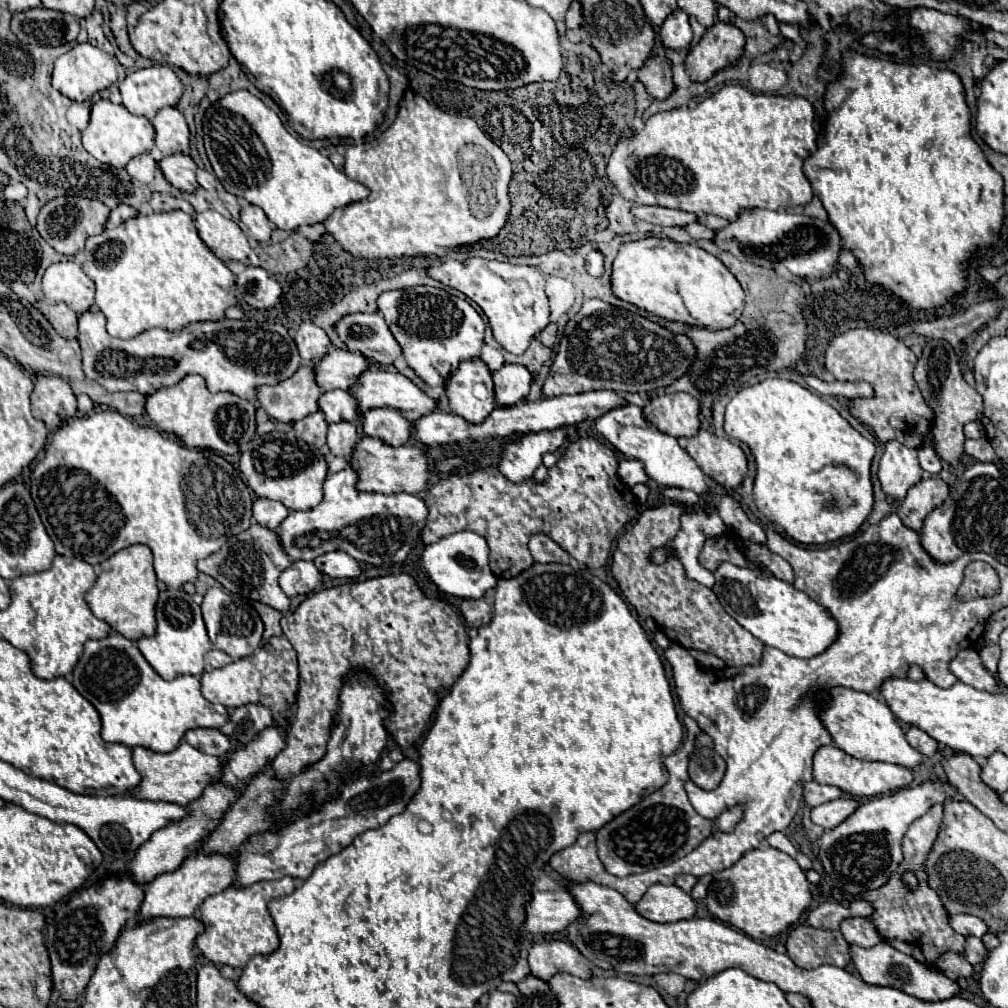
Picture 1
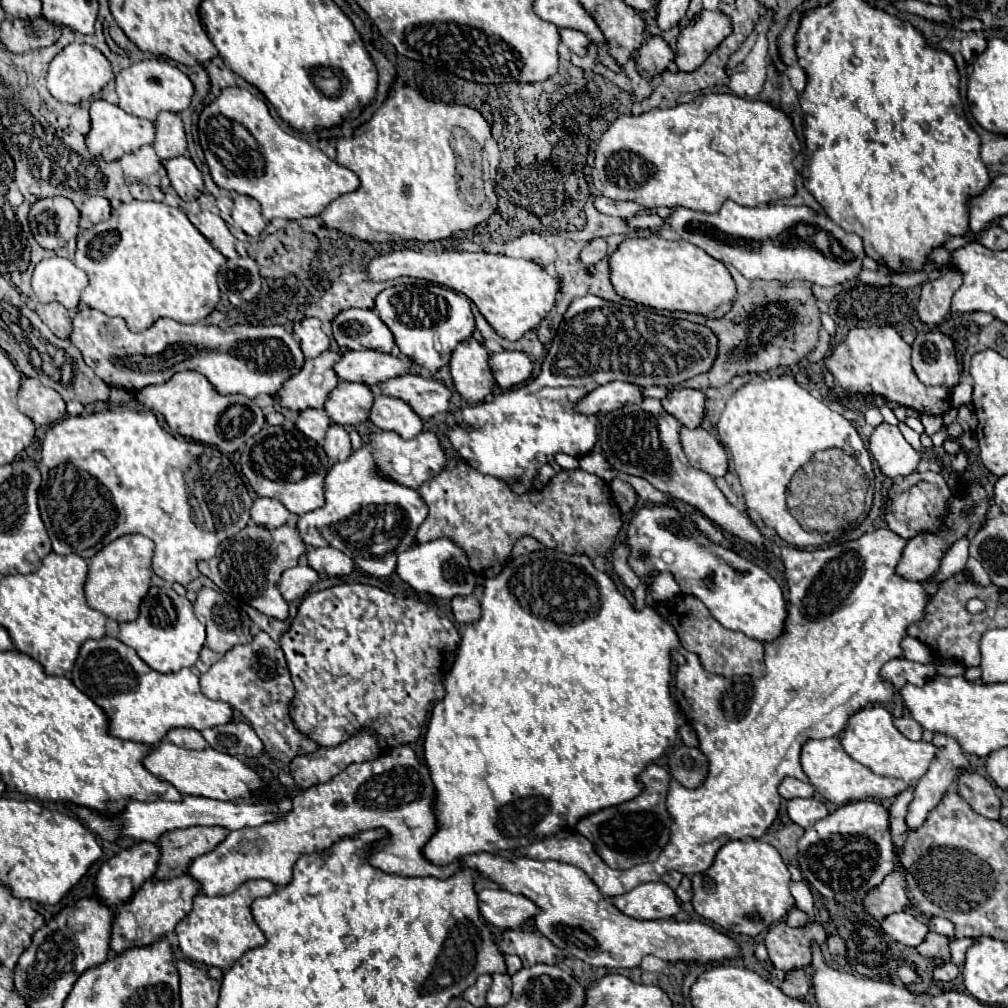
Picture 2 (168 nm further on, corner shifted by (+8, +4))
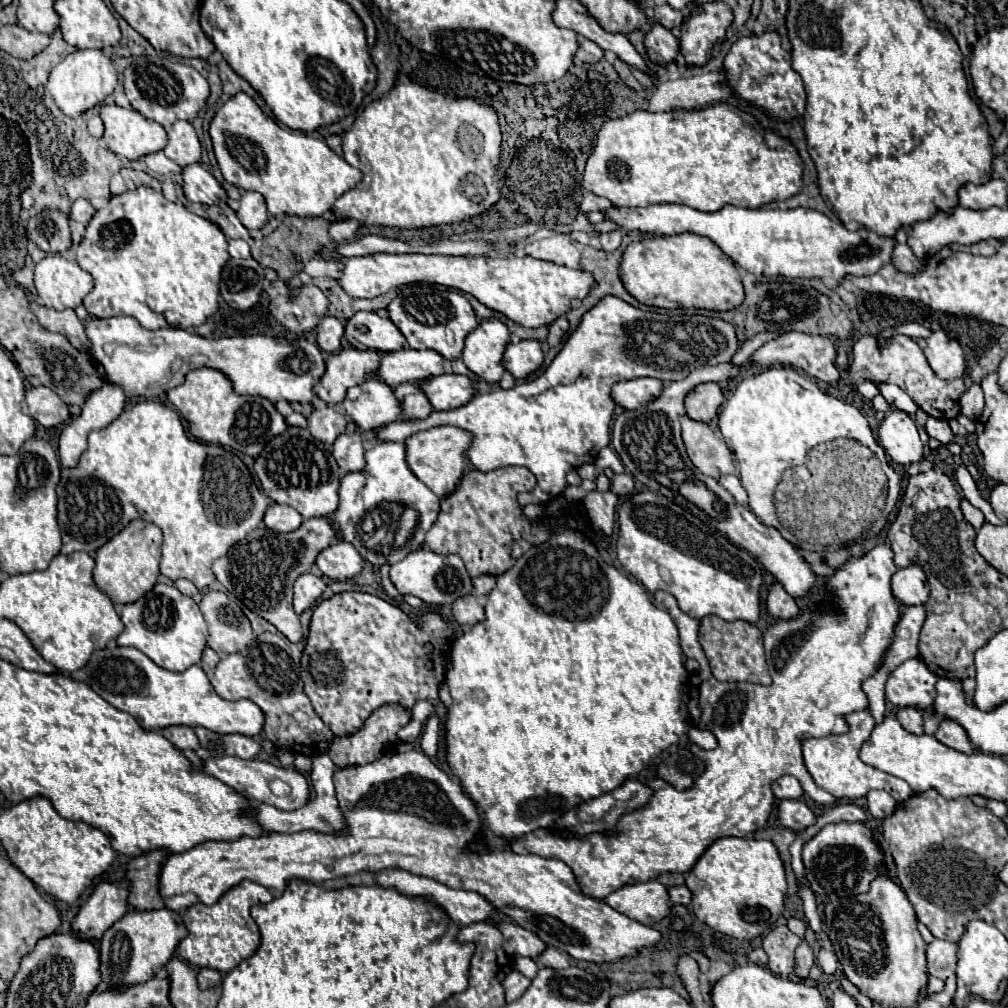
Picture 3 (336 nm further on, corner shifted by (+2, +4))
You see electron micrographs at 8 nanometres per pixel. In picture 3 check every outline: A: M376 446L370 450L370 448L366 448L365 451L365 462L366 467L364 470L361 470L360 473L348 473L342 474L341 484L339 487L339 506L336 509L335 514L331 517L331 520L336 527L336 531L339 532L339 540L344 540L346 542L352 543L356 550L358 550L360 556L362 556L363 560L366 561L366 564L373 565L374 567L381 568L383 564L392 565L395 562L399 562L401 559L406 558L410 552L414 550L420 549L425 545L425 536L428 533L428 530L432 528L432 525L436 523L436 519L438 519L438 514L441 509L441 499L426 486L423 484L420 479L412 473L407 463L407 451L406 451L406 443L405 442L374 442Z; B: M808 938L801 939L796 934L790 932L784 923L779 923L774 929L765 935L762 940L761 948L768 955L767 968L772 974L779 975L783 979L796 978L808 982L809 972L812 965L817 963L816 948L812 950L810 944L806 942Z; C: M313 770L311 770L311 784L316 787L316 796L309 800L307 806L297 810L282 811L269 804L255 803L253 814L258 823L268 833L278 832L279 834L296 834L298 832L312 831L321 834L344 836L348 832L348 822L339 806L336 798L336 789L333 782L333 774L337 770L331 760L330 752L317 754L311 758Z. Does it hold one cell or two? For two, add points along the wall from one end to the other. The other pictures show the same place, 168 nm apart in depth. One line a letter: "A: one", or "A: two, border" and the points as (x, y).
A: one
B: two, border (801, 939), (794, 949), (792, 969), (794, 977)
C: one

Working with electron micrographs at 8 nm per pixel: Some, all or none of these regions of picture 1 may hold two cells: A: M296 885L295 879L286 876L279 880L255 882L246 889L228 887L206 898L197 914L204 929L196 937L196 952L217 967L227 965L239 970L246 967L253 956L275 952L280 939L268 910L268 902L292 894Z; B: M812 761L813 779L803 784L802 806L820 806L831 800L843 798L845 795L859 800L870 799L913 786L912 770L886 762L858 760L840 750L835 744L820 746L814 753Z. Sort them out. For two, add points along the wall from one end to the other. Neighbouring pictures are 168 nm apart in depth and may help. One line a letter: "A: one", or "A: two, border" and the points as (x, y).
A: one
B: two, border (812, 779), (822, 784), (835, 785), (845, 794)

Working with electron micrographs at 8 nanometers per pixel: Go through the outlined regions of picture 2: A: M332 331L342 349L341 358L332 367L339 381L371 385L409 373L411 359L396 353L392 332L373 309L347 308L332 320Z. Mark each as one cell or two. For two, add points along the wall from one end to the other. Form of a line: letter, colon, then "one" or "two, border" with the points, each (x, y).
A: two, border (342, 350), (344, 348), (358, 350), (368, 348), (386, 353), (395, 352)

